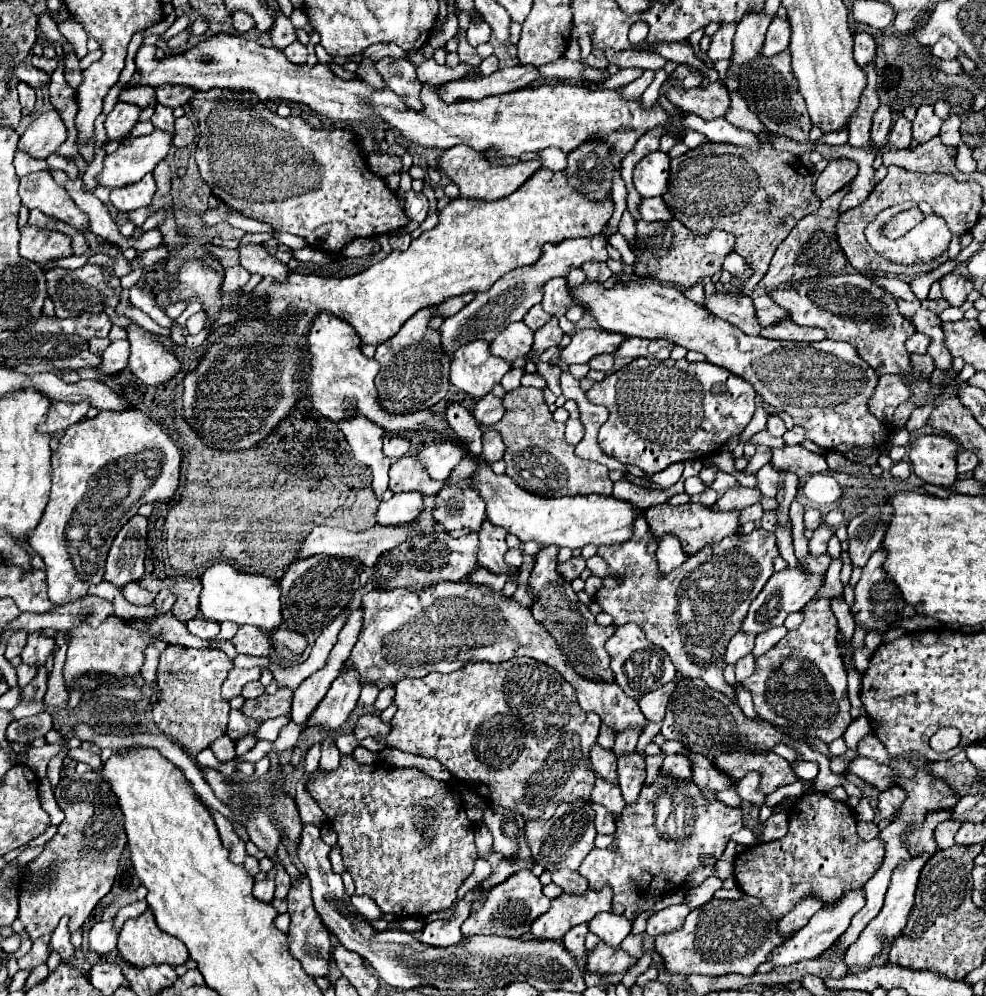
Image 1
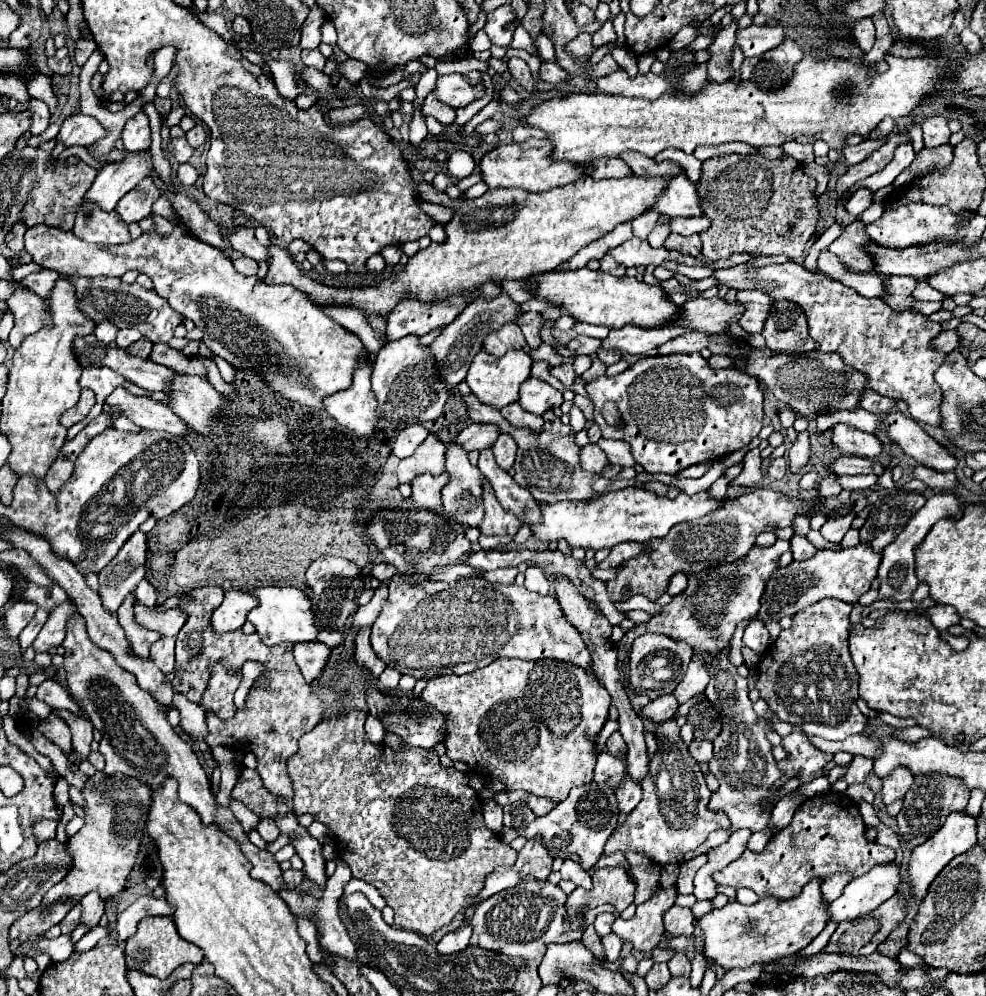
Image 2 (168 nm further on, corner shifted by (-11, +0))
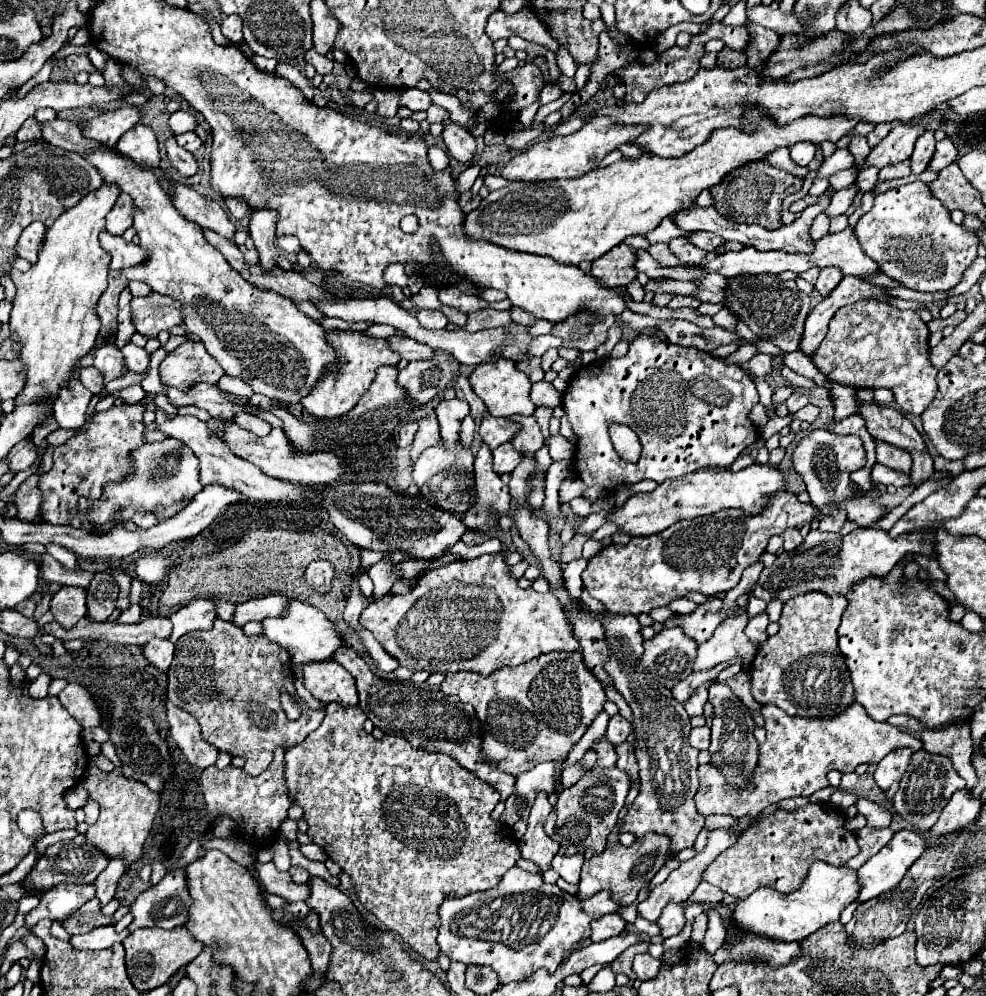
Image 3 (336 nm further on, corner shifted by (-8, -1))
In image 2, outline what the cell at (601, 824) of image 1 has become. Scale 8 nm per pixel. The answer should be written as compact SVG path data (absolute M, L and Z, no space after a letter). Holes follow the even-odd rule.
M625 775L623 785L619 789L615 789L615 795L617 795L619 813L629 815L637 807L637 803L641 801L641 787L637 783L631 783L631 777Z

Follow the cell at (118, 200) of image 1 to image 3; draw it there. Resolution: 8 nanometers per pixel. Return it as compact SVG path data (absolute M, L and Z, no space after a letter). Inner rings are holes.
M120 194L114 208L106 214L106 230L110 234L122 236L130 226L132 226L132 216L134 216L134 206L132 198L128 194Z

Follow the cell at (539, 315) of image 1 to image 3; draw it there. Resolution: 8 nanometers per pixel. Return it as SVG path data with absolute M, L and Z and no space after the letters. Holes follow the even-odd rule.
M476 310L468 316L468 322L464 328L468 328L470 332L482 330L482 328L494 328L494 326L504 326L506 322L512 322L510 312L508 310Z

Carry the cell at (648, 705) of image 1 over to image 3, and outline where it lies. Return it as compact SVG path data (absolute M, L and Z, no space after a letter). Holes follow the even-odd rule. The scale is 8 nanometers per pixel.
M746 612L736 614L736 616L728 616L728 620L724 620L716 628L714 636L698 646L698 656L696 656L696 662L694 662L694 670L712 668L720 662L726 662L726 660L734 658L734 656L740 656L742 666L748 668L748 664L756 656L756 648L752 646L752 642L744 634L746 624L748 624L748 614Z

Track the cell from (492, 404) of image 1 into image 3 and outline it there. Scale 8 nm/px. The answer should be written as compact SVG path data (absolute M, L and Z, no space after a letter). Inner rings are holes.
M514 416L512 420L516 420L520 424L520 432L516 434L516 438L512 440L512 446L520 452L520 454L534 454L544 446L544 436L540 432L538 422L532 416Z

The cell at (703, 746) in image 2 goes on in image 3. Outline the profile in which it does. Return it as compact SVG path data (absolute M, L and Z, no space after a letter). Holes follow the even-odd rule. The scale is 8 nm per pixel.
M708 726L692 728L688 740L690 740L690 746L694 746L696 750L708 750L708 746L710 746L710 728Z

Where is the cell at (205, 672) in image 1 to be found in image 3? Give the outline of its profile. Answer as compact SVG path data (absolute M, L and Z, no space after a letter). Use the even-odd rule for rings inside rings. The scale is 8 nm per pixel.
M150 640L144 644L144 656L158 668L158 670L169 670L174 654L174 644L170 640Z

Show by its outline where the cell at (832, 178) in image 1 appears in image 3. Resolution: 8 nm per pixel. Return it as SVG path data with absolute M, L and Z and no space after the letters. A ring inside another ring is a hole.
M900 124L894 126L890 130L890 134L870 152L870 156L864 162L866 166L888 166L888 164L896 164L902 160L908 160L908 156L914 150L914 142L916 138L924 132L922 126L908 126L908 124Z

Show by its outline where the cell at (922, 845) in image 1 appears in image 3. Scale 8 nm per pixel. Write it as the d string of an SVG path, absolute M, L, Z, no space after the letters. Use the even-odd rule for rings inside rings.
M918 750L912 754L908 770L904 772L904 778L900 780L900 788L894 796L894 810L898 812L900 818L908 822L910 828L918 832L928 832L940 818L940 812L948 804L948 798L952 798L954 792L964 788L966 788L966 782L954 770L950 758L942 754L930 754L926 750Z

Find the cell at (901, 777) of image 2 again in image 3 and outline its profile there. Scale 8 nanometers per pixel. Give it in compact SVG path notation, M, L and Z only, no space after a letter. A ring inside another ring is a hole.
M900 748L900 750L892 750L892 754L886 754L882 758L882 762L876 764L876 772L874 772L874 780L882 790L888 790L892 782L900 782L902 774L906 772L906 766L910 762L912 750L908 748Z

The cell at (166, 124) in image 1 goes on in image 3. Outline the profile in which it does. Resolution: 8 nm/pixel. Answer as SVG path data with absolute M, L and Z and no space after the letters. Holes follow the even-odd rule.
M170 138L170 140L166 142L166 152L168 152L170 166L176 168L184 178L190 178L190 176L194 176L194 174L198 172L198 164L196 164L194 156L192 156L188 150L180 148L180 146L176 144L176 138Z

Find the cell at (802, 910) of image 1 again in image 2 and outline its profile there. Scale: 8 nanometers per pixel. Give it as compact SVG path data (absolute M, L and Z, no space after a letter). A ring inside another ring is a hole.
M845 873L845 875L831 875L831 877L827 877L827 879L821 883L823 903L829 905L831 901L835 901L835 899L841 895L843 887L845 887L851 879L853 879L853 877L849 877L847 873Z

